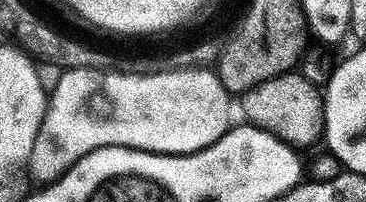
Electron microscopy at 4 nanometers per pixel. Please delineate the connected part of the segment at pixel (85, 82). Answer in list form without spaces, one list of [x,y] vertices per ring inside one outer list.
[[[73,66],[61,74],[64,75],[47,95],[44,119],[28,159],[28,169],[40,184],[55,182],[82,156],[103,146],[128,146],[132,150],[150,150],[153,154],[194,154],[217,142],[230,129],[228,117],[232,114],[232,106],[228,103],[228,89],[208,68],[123,74],[120,68]]]

